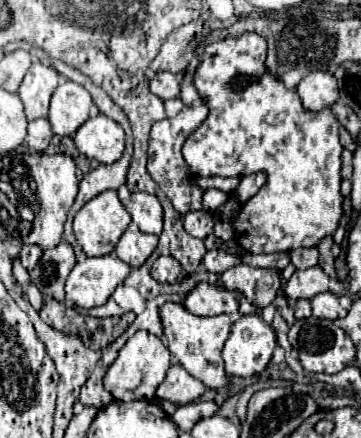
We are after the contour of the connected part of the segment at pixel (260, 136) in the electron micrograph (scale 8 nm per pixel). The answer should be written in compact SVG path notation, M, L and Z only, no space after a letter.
M246 32L238 38L224 38L222 42L206 46L194 84L208 102L210 116L196 132L192 132L182 148L184 160L196 176L246 176L260 170L268 172L268 182L258 190L256 196L250 198L250 202L242 206L238 224L232 224L234 232L238 234L238 244L246 250L250 246L250 254L290 252L296 248L318 246L324 236L336 232L342 216L340 124L328 108L320 112L304 110L296 90L288 90L278 78L274 78L264 68L264 60L266 40L254 32Z

